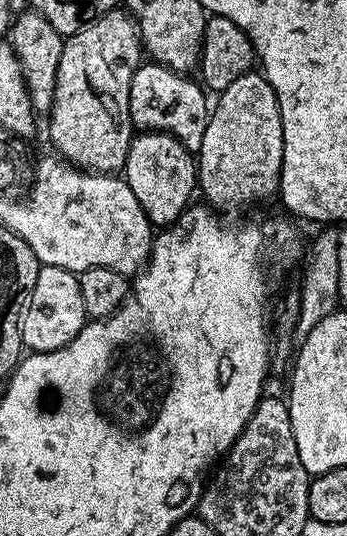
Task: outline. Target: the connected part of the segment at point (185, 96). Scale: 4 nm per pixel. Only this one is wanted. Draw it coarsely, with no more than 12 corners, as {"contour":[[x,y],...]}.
{"contour":[[140,63],[129,86],[136,129],[198,153],[208,93],[190,75]]}

